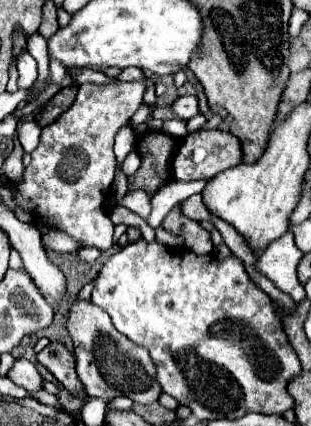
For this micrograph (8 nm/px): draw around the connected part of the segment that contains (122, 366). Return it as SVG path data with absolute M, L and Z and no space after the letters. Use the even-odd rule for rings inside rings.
M75 300L67 316L67 330L75 344L77 376L83 382L89 396L111 400L123 394L139 404L153 404L159 400L163 392L161 386L157 384L155 370L153 370L155 364L149 352L143 346L133 344L121 332L117 332L109 314L103 308L91 302Z

